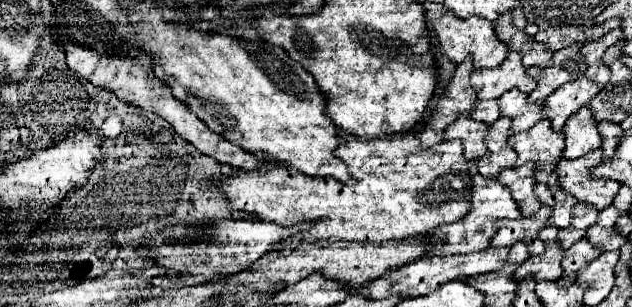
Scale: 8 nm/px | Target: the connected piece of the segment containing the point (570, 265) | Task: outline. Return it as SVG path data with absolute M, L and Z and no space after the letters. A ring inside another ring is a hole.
M580 239L570 249L566 249L564 257L562 257L562 269L564 269L562 283L572 285L578 267L584 267L586 263L590 263L590 259L594 259L598 255L600 255L600 251L594 251L594 247L590 247L590 243L586 243L586 239Z

